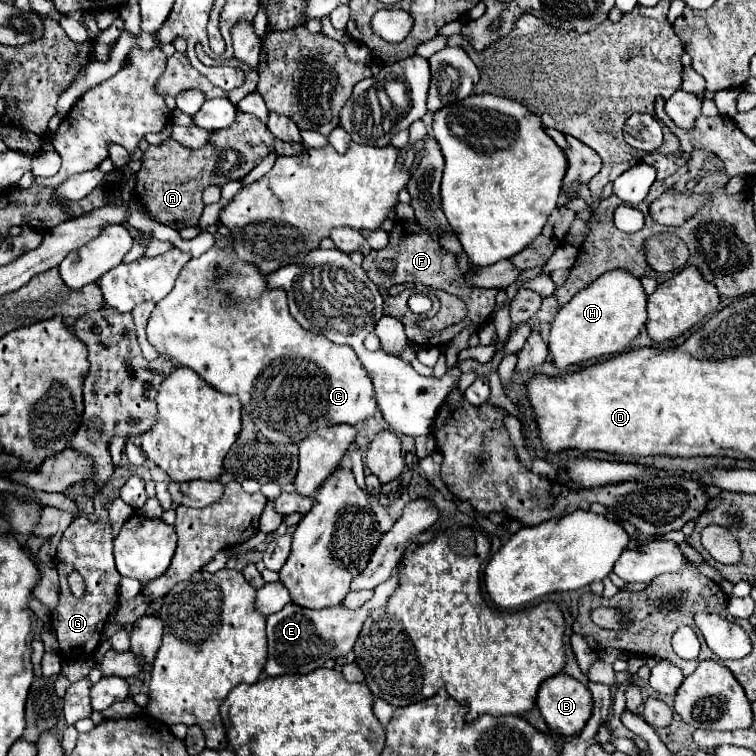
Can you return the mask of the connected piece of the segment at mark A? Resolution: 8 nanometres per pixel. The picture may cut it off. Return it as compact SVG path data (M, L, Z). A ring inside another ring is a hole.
M241 112L241 118L231 124L227 130L219 130L211 140L199 148L183 148L177 140L165 140L157 146L149 146L141 158L141 170L135 174L135 200L161 224L167 224L175 230L197 226L203 212L201 194L211 184L227 184L229 180L243 178L249 174L263 156L275 150L279 156L303 152L301 144L287 144L271 136L271 132L261 124L253 114Z

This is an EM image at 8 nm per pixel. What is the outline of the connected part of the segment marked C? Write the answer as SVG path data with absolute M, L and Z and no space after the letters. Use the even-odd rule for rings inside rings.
M221 238L215 242L215 246L205 252L203 256L199 258L191 258L189 264L183 266L177 282L175 282L175 288L171 294L167 294L161 302L155 304L155 310L151 312L151 318L149 318L149 324L147 324L147 338L149 342L163 354L167 354L173 362L173 366L187 366L191 370L195 370L207 384L211 384L213 388L217 388L219 392L223 394L235 394L239 396L243 408L249 412L251 420L255 422L255 426L259 428L259 432L269 440L269 442L275 442L275 444L299 444L311 430L317 428L317 422L325 422L325 428L329 426L337 426L337 424L349 424L349 426L355 426L359 422L365 422L367 418L371 418L375 412L377 412L377 402L375 402L375 394L373 394L373 384L367 376L367 372L363 370L357 354L353 352L351 346L337 346L333 344L331 340L327 340L325 336L319 336L319 334L311 334L307 330L303 330L291 316L289 316L289 308L287 308L287 296L283 290L267 290L267 280L263 274L259 274L259 270L249 264L249 262L243 262L235 256L233 252L233 246L227 246L231 244L231 238Z

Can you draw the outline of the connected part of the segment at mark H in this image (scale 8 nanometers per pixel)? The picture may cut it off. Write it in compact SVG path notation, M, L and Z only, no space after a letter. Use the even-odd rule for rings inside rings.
M623 270L605 272L603 276L599 276L599 280L591 284L591 288L575 294L551 322L549 352L555 366L565 368L607 354L625 352L625 348L641 332L641 326L647 320L645 302L647 294L637 276L631 276Z

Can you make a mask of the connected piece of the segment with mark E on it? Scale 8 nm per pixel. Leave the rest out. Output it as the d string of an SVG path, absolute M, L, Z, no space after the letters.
M395 568L393 576L375 588L375 596L357 610L345 610L341 606L323 608L323 610L311 610L311 608L307 610L297 604L287 604L281 612L267 616L267 644L269 644L267 648L269 650L267 650L267 662L265 662L263 674L265 676L307 674L311 670L321 668L323 662L329 658L349 654L353 650L357 634L359 634L363 622L367 620L369 612L373 608L385 606L387 598L397 588L397 584L399 584L397 570L399 568Z

